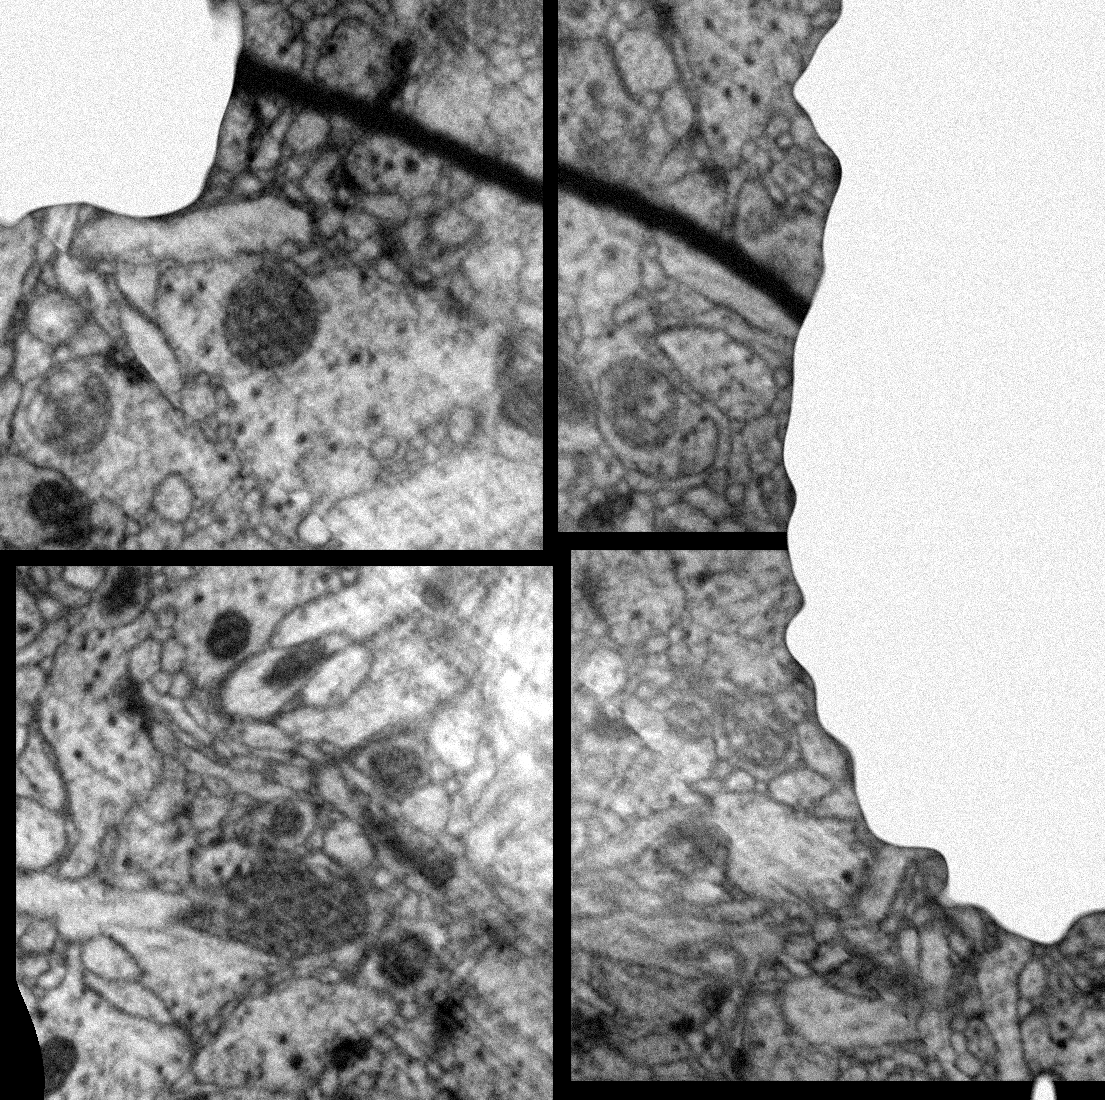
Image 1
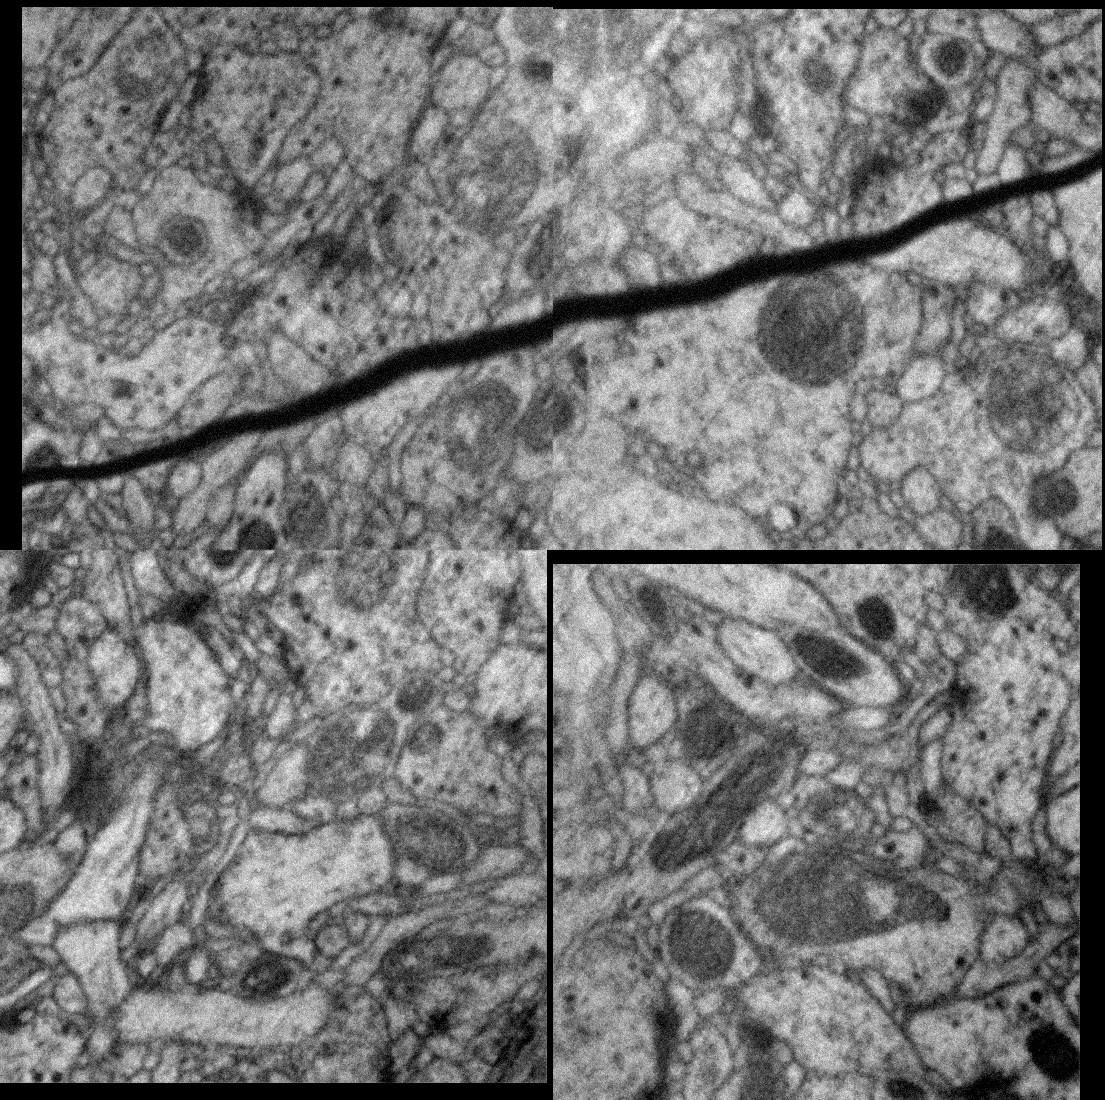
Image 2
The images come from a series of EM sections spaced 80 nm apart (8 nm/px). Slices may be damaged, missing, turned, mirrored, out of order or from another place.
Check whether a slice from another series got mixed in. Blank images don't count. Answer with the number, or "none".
none

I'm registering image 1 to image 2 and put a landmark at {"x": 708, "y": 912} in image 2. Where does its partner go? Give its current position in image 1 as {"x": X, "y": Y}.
{"x": 397, "y": 926}

